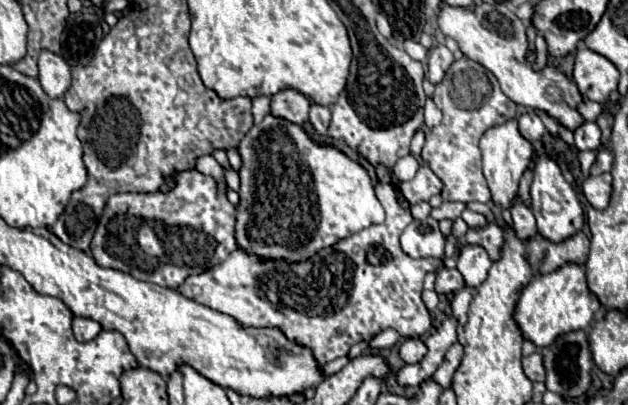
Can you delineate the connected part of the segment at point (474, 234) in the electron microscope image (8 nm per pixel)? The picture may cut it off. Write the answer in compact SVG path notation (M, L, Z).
M470 202L468 208L472 212L480 212L486 218L486 226L478 226L478 228L470 228L466 232L466 242L476 242L482 244L486 248L486 252L490 254L492 260L496 260L496 254L500 254L500 246L502 246L502 228L496 224L494 214L490 210L488 204L482 202Z

